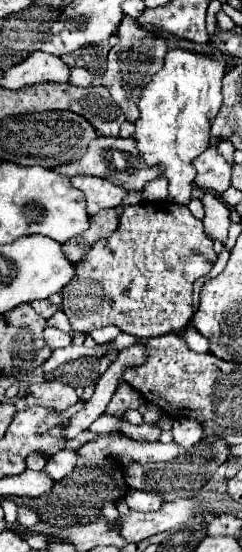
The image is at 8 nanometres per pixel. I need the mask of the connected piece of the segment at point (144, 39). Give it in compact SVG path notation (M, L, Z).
M124 18L118 26L118 38L120 44L114 46L108 54L108 70L104 76L94 76L92 72L84 68L72 68L68 82L78 88L86 86L106 86L114 98L114 102L122 108L126 120L134 122L138 118L138 98L144 90L144 86L150 82L150 78L162 68L164 54L166 54L166 40L160 36L154 36L146 28L140 28L136 20Z

